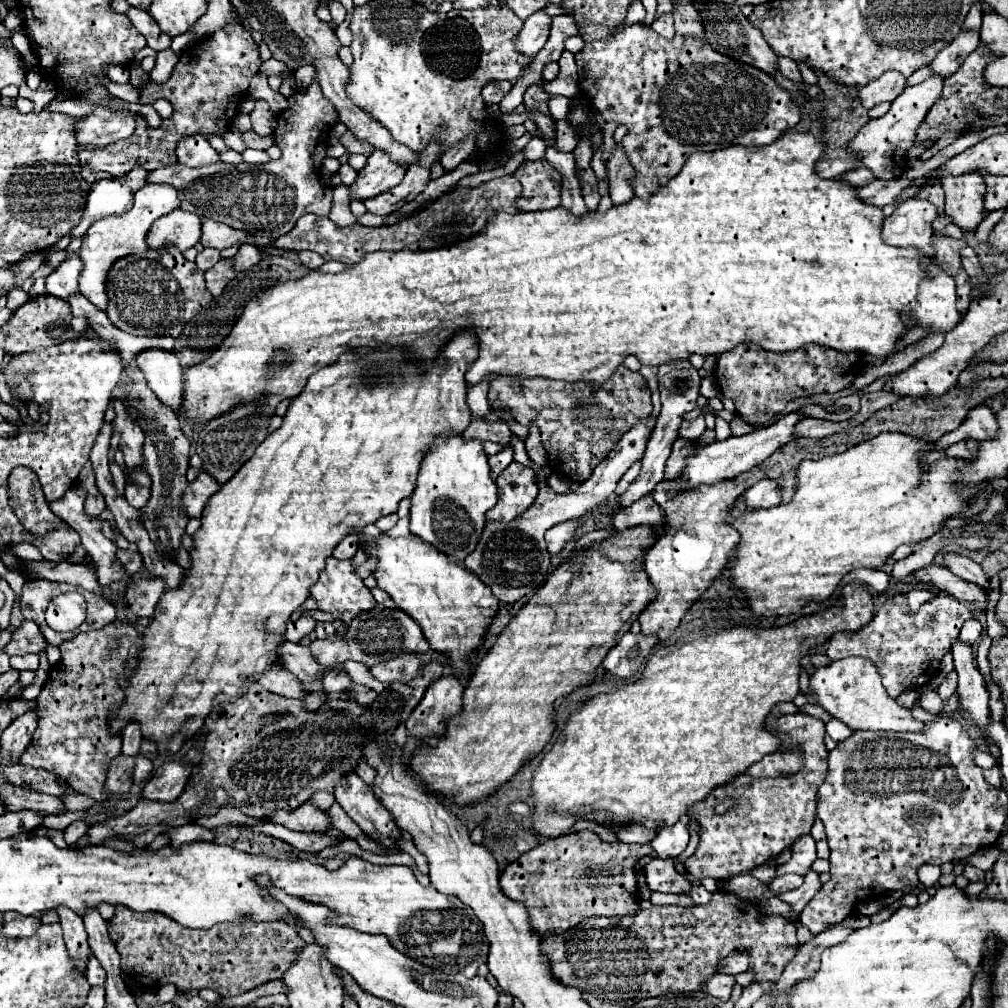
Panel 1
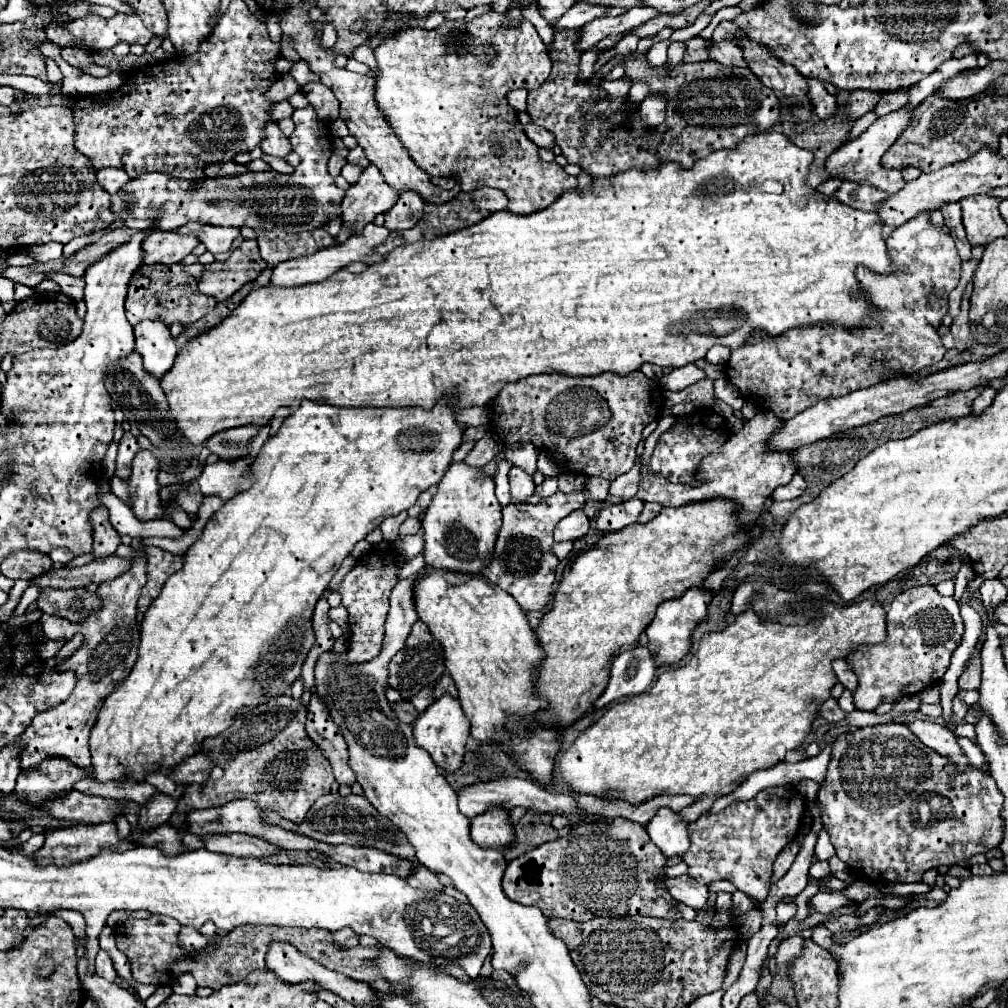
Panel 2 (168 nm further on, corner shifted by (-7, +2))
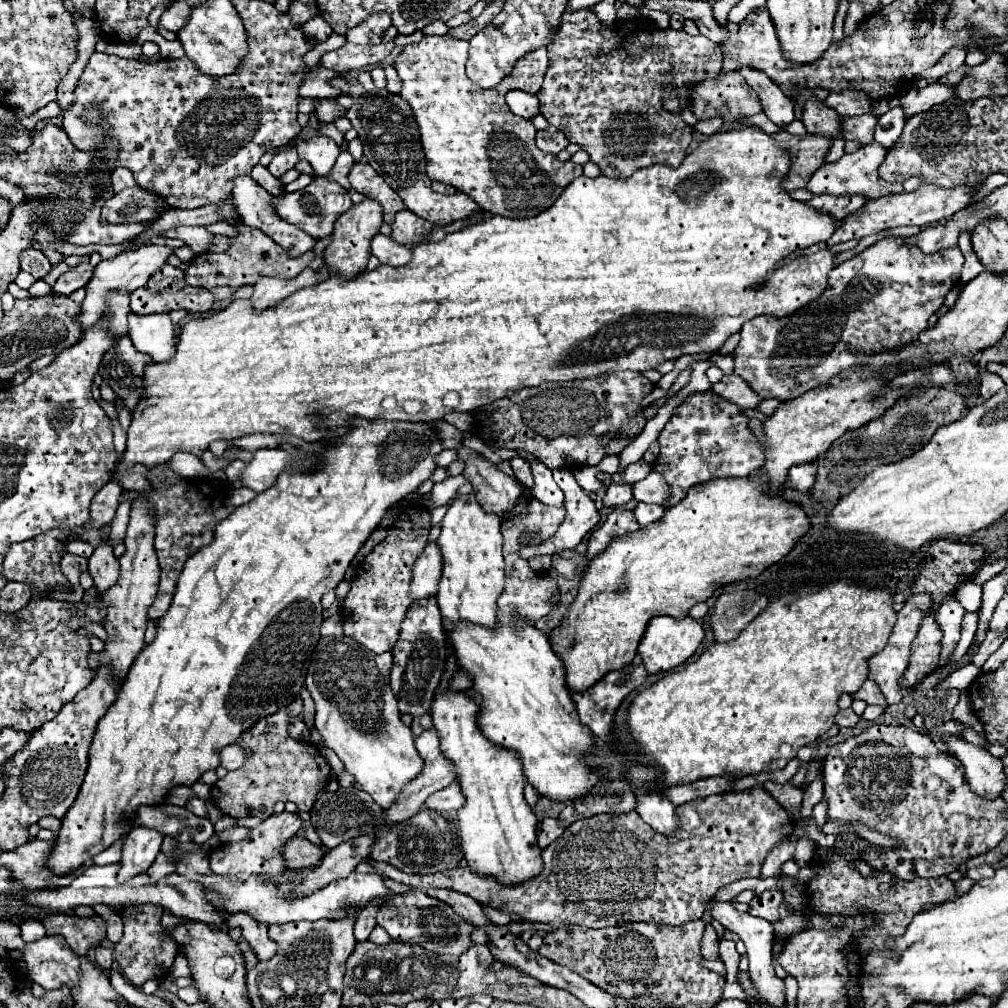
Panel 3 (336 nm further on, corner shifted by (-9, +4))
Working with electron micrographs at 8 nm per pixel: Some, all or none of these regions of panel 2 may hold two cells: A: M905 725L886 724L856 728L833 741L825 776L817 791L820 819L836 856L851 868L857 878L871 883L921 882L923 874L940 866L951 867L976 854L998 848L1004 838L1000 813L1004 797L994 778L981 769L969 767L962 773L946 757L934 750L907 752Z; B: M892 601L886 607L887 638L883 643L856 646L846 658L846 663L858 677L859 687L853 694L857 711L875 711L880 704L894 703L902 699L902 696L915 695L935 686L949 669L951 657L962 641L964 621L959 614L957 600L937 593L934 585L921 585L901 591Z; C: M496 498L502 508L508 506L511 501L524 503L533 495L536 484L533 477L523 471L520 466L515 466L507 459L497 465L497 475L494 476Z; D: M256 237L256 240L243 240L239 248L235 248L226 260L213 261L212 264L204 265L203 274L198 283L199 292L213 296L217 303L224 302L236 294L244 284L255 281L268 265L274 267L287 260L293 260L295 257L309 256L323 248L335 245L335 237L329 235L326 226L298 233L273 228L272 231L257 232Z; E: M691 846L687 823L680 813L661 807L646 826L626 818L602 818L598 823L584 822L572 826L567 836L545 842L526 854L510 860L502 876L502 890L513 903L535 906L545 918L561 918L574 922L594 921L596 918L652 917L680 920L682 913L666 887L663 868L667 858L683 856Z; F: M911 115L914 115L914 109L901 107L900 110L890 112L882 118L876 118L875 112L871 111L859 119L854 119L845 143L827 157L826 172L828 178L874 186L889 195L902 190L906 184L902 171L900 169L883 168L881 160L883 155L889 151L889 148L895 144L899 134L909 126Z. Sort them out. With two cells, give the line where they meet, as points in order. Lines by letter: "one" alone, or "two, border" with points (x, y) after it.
A: one
B: one
C: two, border (514, 465), (507, 473), (509, 493), (512, 500)
D: two, border (256, 239), (260, 257), (268, 264)
E: two, border (646, 826), (645, 829), (650, 840), (666, 858)
F: two, border (876, 118), (865, 130), (845, 143)

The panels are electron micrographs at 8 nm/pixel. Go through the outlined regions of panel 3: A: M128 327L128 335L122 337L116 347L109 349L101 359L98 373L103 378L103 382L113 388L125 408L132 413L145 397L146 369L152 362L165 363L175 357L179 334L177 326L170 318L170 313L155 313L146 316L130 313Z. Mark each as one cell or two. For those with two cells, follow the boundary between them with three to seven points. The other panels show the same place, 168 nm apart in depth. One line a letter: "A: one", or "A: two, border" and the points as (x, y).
A: two, border (128, 334), (132, 345), (142, 353), (145, 353), (153, 361)

